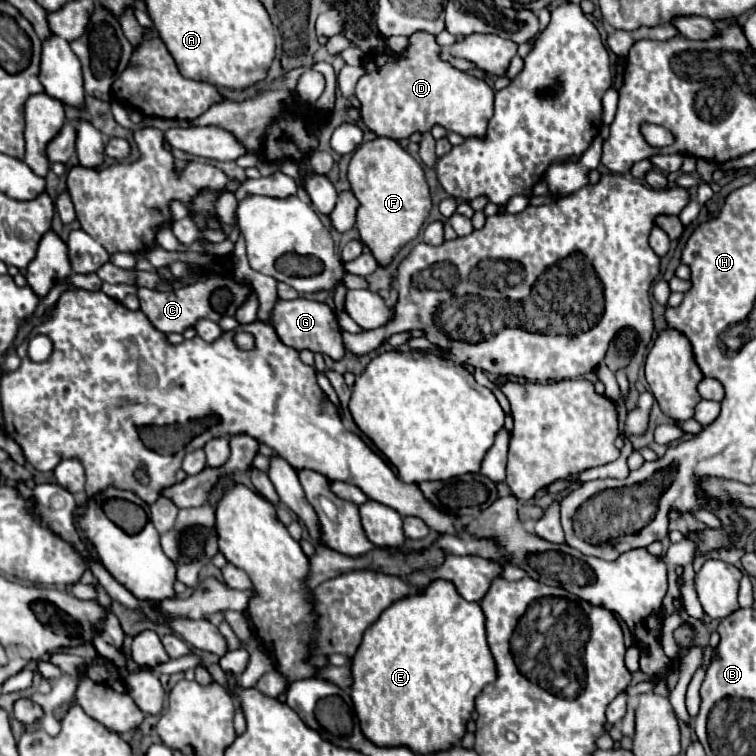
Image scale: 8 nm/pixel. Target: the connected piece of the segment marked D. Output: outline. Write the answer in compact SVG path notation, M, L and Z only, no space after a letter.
M415 32L409 36L409 44L403 54L371 54L365 62L365 74L357 82L357 100L361 102L361 116L365 126L377 136L387 136L393 140L409 138L415 132L429 132L435 124L443 126L447 132L457 132L467 136L485 136L487 122L493 116L493 88L467 72L457 70L441 58L441 46L435 34Z

